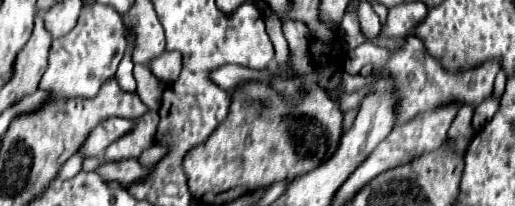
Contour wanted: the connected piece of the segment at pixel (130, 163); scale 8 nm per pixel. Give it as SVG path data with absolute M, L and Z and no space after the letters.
M121 159L121 163L101 163L97 167L97 173L107 181L119 181L127 185L143 179L149 173L149 169L141 167L137 159Z

